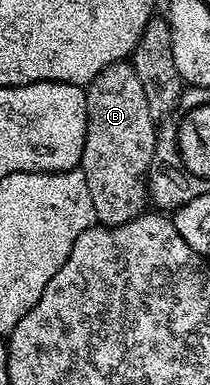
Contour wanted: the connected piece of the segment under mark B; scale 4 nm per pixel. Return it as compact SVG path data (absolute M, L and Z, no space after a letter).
M123 60L113 62L108 68L104 68L104 72L100 72L100 76L96 76L90 85L85 87L86 92L86 139L84 140L84 152L82 153L82 161L80 168L84 172L84 180L88 180L88 192L92 195L92 208L94 209L94 217L99 226L120 226L128 224L139 214L143 213L148 206L148 186L147 178L151 166L156 161L156 147L158 144L158 135L156 133L156 119L152 116L152 112L148 108L148 99L144 97L144 88L140 85L140 76L136 76L133 65L129 61Z

